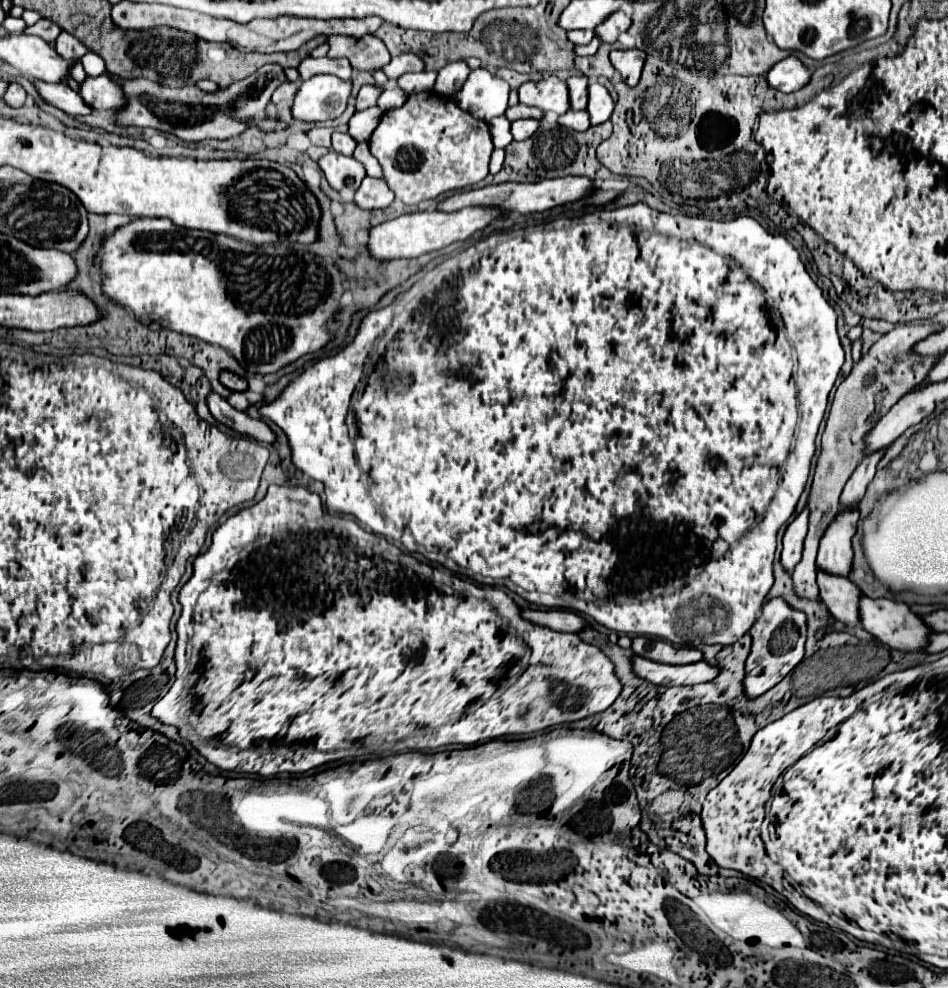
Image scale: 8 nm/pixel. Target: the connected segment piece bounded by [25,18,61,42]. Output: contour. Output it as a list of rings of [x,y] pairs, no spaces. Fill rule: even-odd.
[[[41,18],[37,24],[25,28],[25,34],[35,34],[35,36],[41,36],[45,42],[55,42],[57,36],[61,34],[61,28],[57,28],[51,20],[47,18]]]

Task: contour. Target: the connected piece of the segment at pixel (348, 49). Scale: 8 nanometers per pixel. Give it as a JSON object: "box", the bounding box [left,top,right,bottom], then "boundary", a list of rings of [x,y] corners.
{"box":[309,34,391,72],"boundary":[[[339,34],[329,38],[329,45],[325,42],[309,55],[313,58],[326,55],[329,58],[347,58],[355,70],[367,70],[367,72],[379,70],[391,60],[385,44],[373,34],[361,38],[347,38]]]}

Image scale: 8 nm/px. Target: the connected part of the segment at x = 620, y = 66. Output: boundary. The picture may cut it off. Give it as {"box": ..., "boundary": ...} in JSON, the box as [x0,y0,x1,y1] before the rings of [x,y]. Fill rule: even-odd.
{"box":[611,50,645,86],"boundary":[[[613,50],[611,52],[611,64],[621,74],[625,84],[635,86],[641,78],[641,70],[645,64],[645,52],[643,50]]]}

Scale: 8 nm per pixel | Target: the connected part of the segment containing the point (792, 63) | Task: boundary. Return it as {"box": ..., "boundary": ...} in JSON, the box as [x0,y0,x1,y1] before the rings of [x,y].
{"box":[767,56,813,94],"boundary":[[[789,56],[789,58],[777,62],[769,70],[767,82],[775,90],[789,94],[789,92],[795,92],[795,90],[801,90],[803,86],[807,86],[811,80],[811,74],[813,72],[797,56]]]}

